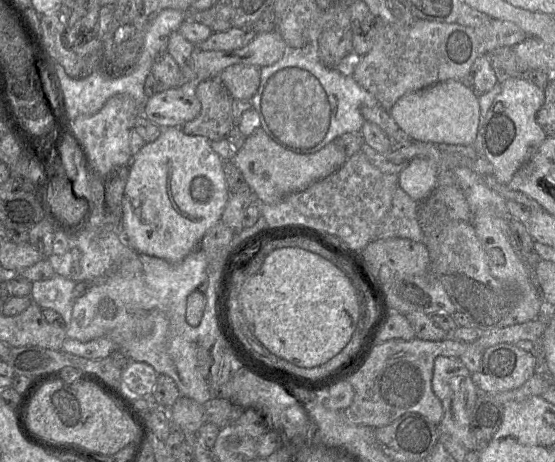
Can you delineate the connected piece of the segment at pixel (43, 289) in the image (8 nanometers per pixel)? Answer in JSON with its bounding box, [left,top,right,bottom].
[30,274,76,327]

